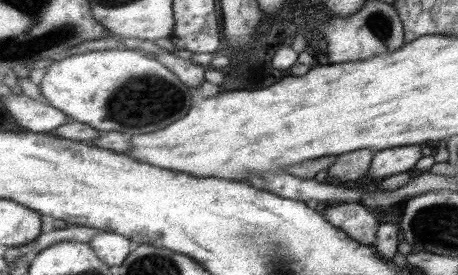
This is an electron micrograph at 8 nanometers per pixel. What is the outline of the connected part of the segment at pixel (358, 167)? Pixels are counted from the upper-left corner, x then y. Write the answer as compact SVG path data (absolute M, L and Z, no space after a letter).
M371 150L343 154L327 169L327 176L339 178L340 185L352 184L359 176L366 174L371 156Z

